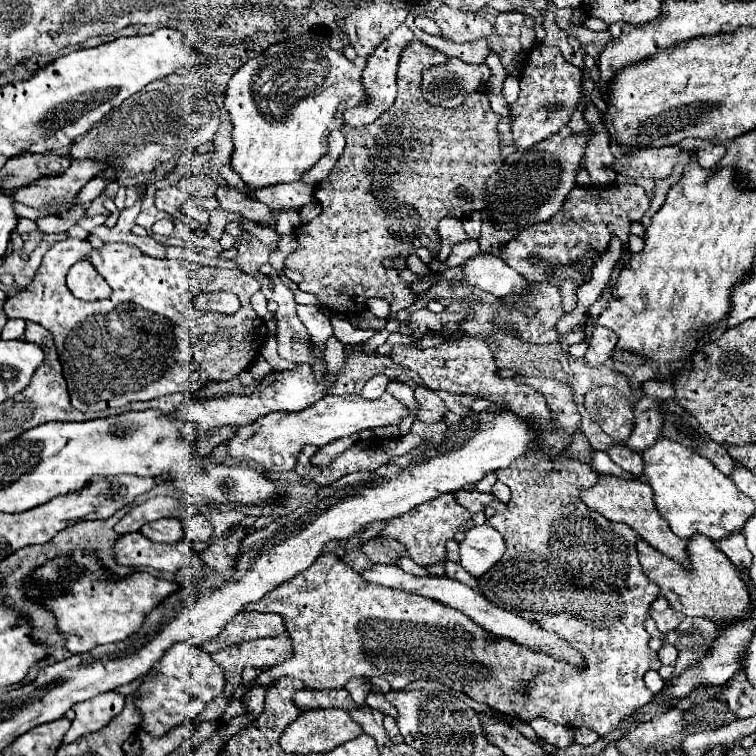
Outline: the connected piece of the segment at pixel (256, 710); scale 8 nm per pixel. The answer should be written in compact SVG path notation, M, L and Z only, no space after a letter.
M256 686L250 688L248 694L244 696L244 704L246 704L246 714L252 714L254 718L258 718L264 710L264 696L266 696L266 686Z

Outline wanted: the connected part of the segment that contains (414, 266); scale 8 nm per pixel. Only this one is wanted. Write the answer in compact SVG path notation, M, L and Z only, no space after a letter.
M408 256L408 258L406 258L406 264L408 264L408 268L410 268L414 274L418 274L418 276L428 276L428 274L430 274L428 266L426 266L418 256Z

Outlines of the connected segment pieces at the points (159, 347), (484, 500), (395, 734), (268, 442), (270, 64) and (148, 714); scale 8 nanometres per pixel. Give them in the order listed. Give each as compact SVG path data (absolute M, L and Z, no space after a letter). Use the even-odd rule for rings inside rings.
M68 238L64 242L56 242L44 254L44 260L36 270L34 280L24 288L24 292L6 300L4 312L8 318L32 320L44 326L54 336L64 378L68 382L72 406L86 414L94 414L94 418L90 418L93 420L122 414L124 410L118 406L124 406L134 400L152 400L174 392L192 394L198 392L208 380L216 380L216 382L230 380L238 376L242 370L246 370L260 354L260 348L268 336L266 324L258 318L258 314L250 304L252 294L258 290L260 290L260 282L254 276L242 272L240 268L232 268L232 270L208 268L186 260L166 260L166 258L160 260L142 254L132 244L104 244L102 248L94 248L88 240ZM84 258L96 268L96 272L112 288L112 294L106 300L84 302L74 298L72 292L66 288L68 270L72 268L72 264ZM202 292L232 292L238 298L242 298L240 310L234 316L200 312L194 308L194 298ZM198 352L204 354L204 366L200 364L200 376L194 380L194 366L198 366L194 364L194 358L198 358Z
M458 490L458 492L454 492L454 498L470 514L476 514L486 506L492 506L496 512L502 512L506 508L506 504L500 502L498 498L494 498L494 494L482 494L482 492L476 492L476 490Z
M384 716L384 728L386 728L386 734L388 734L388 738L390 738L392 742L396 742L396 744L402 744L402 742L404 742L402 734L398 732L398 726L396 726L396 720L394 720L394 718Z
M384 392L382 398L378 400L366 400L360 394L346 394L346 396L326 394L322 400L318 400L310 408L300 410L296 414L286 414L286 412L268 414L266 418L258 418L258 422L250 426L238 428L232 440L228 440L228 454L254 460L264 470L270 470L270 472L290 472L296 466L296 458L302 446L306 444L314 444L320 448L342 436L350 436L366 428L396 426L400 420L404 420L410 414L412 412L388 392Z
M300 38L284 44L270 46L262 56L248 60L228 82L224 108L232 120L232 170L248 186L248 196L256 198L256 190L298 182L306 170L310 170L328 152L328 134L344 126L344 112L354 106L366 104L370 98L362 86L362 66L344 58L342 52Z
M186 642L174 644L156 662L156 666L148 672L148 676L144 676L140 688L132 692L132 696L136 698L136 708L144 714L140 728L154 738L168 734L178 724L198 718L204 706L222 694L224 684L226 684L224 670L212 660L210 654Z

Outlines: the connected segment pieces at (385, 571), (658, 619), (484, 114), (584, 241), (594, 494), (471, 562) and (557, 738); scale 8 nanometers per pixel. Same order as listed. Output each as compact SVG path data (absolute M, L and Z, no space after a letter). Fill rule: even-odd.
M374 564L370 570L364 570L360 572L360 576L366 580L366 582L372 582L372 584L380 584L380 586L390 586L390 588L400 588L400 590L406 590L406 592L414 592L414 594L420 594L426 598L432 598L432 600L438 600L446 606L452 606L456 610L460 610L462 614L466 614L468 618L472 618L478 626L482 626L488 634L494 634L498 638L508 638L520 646L526 646L530 650L538 650L538 652L544 652L552 658L558 658L558 660L564 660L564 662L570 662L572 666L576 668L582 668L586 662L582 658L582 654L578 654L578 650L574 650L570 646L570 642L562 640L558 634L554 632L548 632L544 628L540 628L536 622L528 622L508 610L502 610L500 606L488 602L480 592L474 592L472 588L468 588L466 584L458 580L452 580L448 576L412 576L412 574L406 574L404 570L400 570L398 566L394 564Z
M668 608L666 612L650 612L650 616L654 618L658 630L664 632L664 634L672 632L672 630L676 630L680 626L680 620L678 620L678 616L676 616L676 612L672 608Z
M412 42L412 44L408 44L408 46L404 48L404 52L402 52L402 58L400 58L400 68L398 68L398 96L396 96L394 106L392 106L390 110L386 110L376 122L372 122L372 124L368 124L368 126L358 126L358 128L356 128L356 126L344 126L344 128L342 128L342 134L344 134L344 138L346 138L346 148L344 148L344 152L342 152L342 156L338 158L336 166L332 168L332 172L328 174L328 178L322 180L320 184L316 184L316 188L314 188L314 196L316 196L316 200L318 200L320 206L322 206L322 214L320 214L318 218L314 218L312 222L302 224L302 226L296 230L298 248L286 258L284 266L298 270L298 272L304 276L304 280L302 280L302 284L300 284L300 290L314 294L316 300L318 300L322 306L326 306L330 312L334 312L334 314L350 316L350 314L354 314L354 312L364 310L368 298L382 298L382 300L386 300L386 302L390 304L390 314L388 314L386 320L396 320L398 312L400 312L400 310L408 310L408 308L416 302L416 298L418 298L420 294L416 294L416 292L410 288L410 284L404 282L404 280L398 276L398 270L388 270L388 268L384 268L384 266L382 266L382 260L384 260L384 258L408 256L408 254L412 254L414 250L418 250L420 246L428 248L430 256L436 258L436 256L438 256L438 250L440 250L438 222L440 222L442 218L446 218L446 216L452 216L452 218L460 218L460 220L462 220L462 218L468 218L474 210L482 210L482 208L486 206L484 184L486 184L486 180L490 178L490 174L494 174L494 172L500 170L500 166L502 166L502 162L504 162L502 152L500 152L500 142L498 142L498 130L496 130L496 126L498 126L498 122L500 122L500 116L492 112L486 90L482 90L482 92L472 92L470 96L466 96L464 104L462 104L460 108L454 108L454 110L430 106L430 104L422 98L422 94L420 94L422 70L426 70L426 68L430 68L430 66L442 66L444 62L446 62L446 56L444 56L442 52L430 48L430 46L426 46L426 44L422 44L422 42ZM458 186L468 188L470 200L458 198L458 194L456 194L456 188L458 188Z
M610 184L610 186L574 186L570 194L566 196L566 202L562 204L562 210L554 214L554 218L526 226L518 232L516 238L512 238L506 248L498 254L510 268L514 268L518 274L522 274L528 284L542 284L550 282L562 290L562 310L572 312L576 308L576 288L578 284L570 282L570 278L558 278L550 274L550 268L554 266L572 266L576 264L582 270L582 278L590 278L590 268L594 264L594 258L590 252L604 254L610 248L610 238L618 236L622 240L622 248L628 248L630 238L630 226L634 222L640 222L644 212L648 210L650 200L642 186L638 184Z
M600 476L598 484L588 488L588 490L582 490L580 492L580 498L582 502L596 510L600 516L608 518L610 522L622 522L622 524L628 524L632 530L636 530L640 534L642 540L646 540L652 548L656 548L658 552L662 552L664 556L670 556L670 560L682 564L686 570L690 570L690 560L688 560L688 542L682 540L682 538L676 538L668 526L668 522L658 514L656 506L654 506L654 494L652 494L652 488L642 482L642 480L622 480L622 478L616 478L616 476Z
M482 524L482 526L476 526L476 528L468 528L466 530L466 540L460 544L460 566L468 574L472 574L474 578L482 578L482 574L486 574L502 558L504 552L506 552L504 540L492 526Z
M536 718L536 720L530 722L530 726L534 728L534 732L538 734L540 740L544 740L548 744L554 744L558 748L566 748L566 746L570 746L574 742L570 728L548 722L546 718Z

